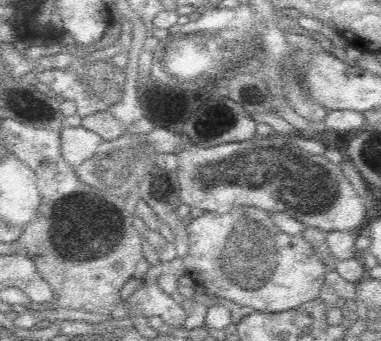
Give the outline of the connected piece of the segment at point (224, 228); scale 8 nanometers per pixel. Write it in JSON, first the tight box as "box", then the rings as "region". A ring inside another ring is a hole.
{"box":[183,206,328,314],"region":[[[238,206],[228,214],[212,214],[212,212],[203,212],[199,217],[194,217],[192,222],[185,226],[187,234],[189,235],[189,247],[187,255],[183,258],[184,266],[186,266],[186,273],[190,275],[194,283],[206,288],[206,294],[217,297],[221,302],[232,301],[242,306],[250,306],[256,311],[264,313],[279,312],[282,314],[289,313],[292,309],[297,309],[308,301],[319,298],[320,288],[324,283],[324,278],[328,271],[326,265],[322,261],[322,257],[307,243],[307,240],[302,234],[291,234],[282,232],[272,224],[272,218],[268,216],[268,212],[260,210],[258,207]]]}

